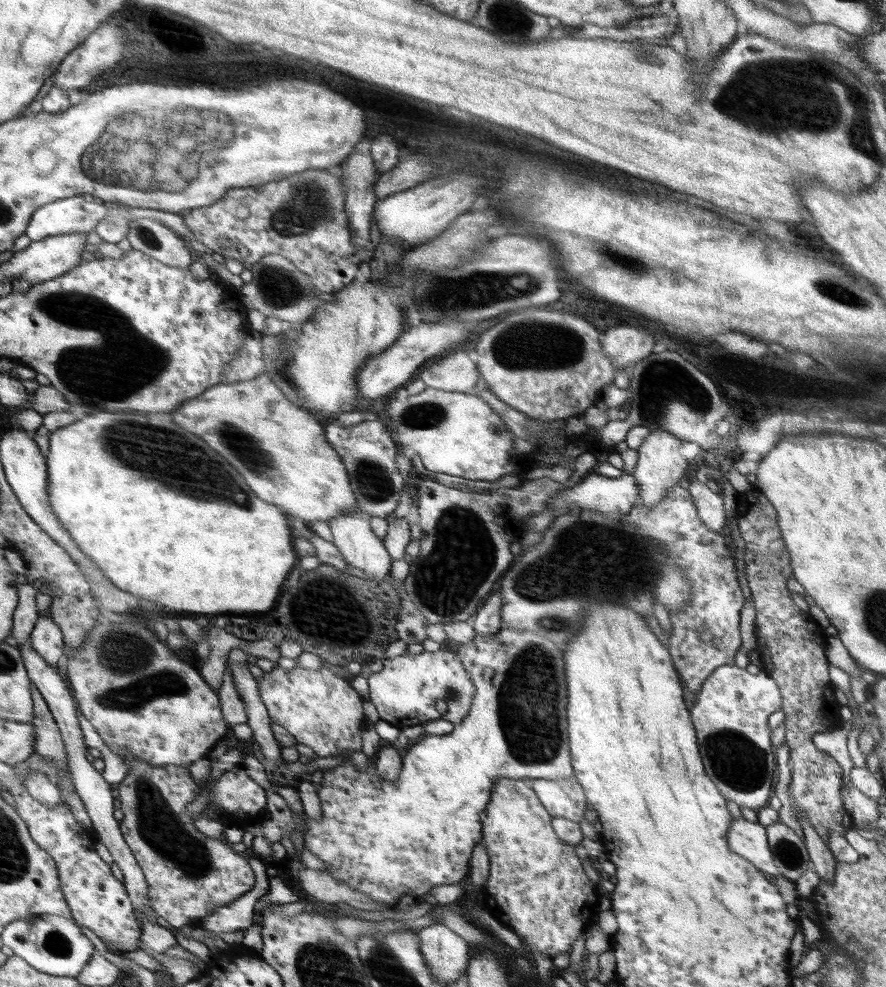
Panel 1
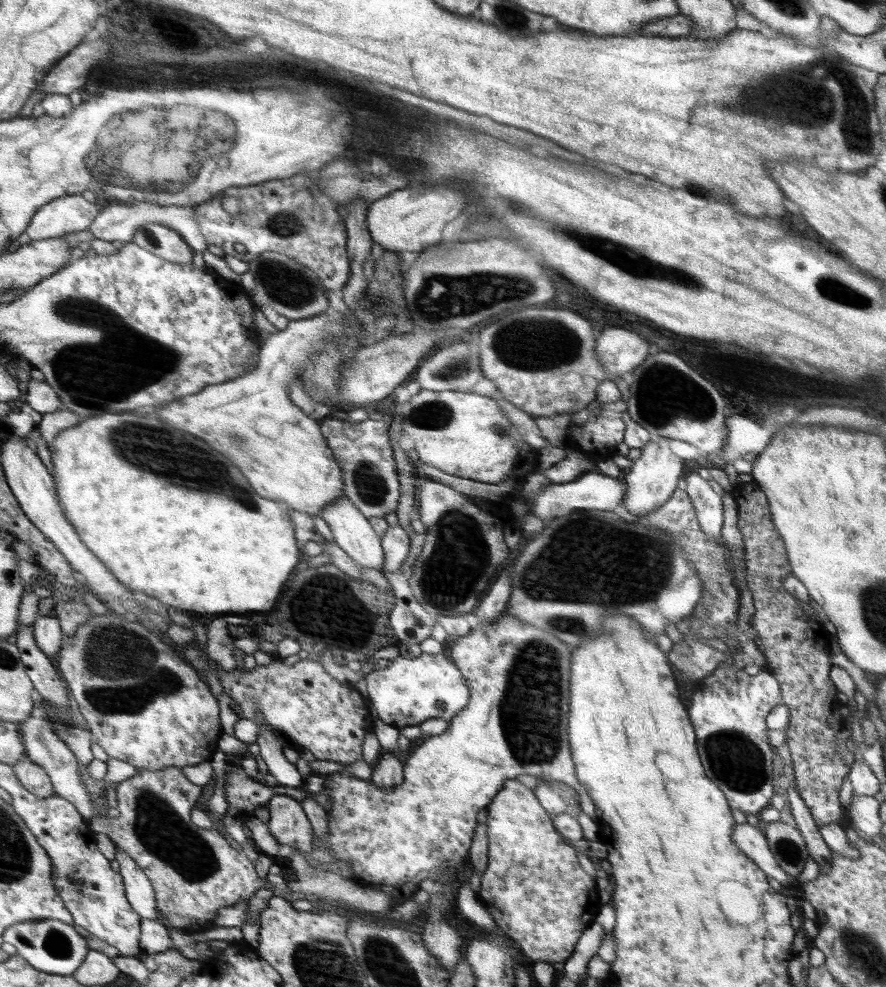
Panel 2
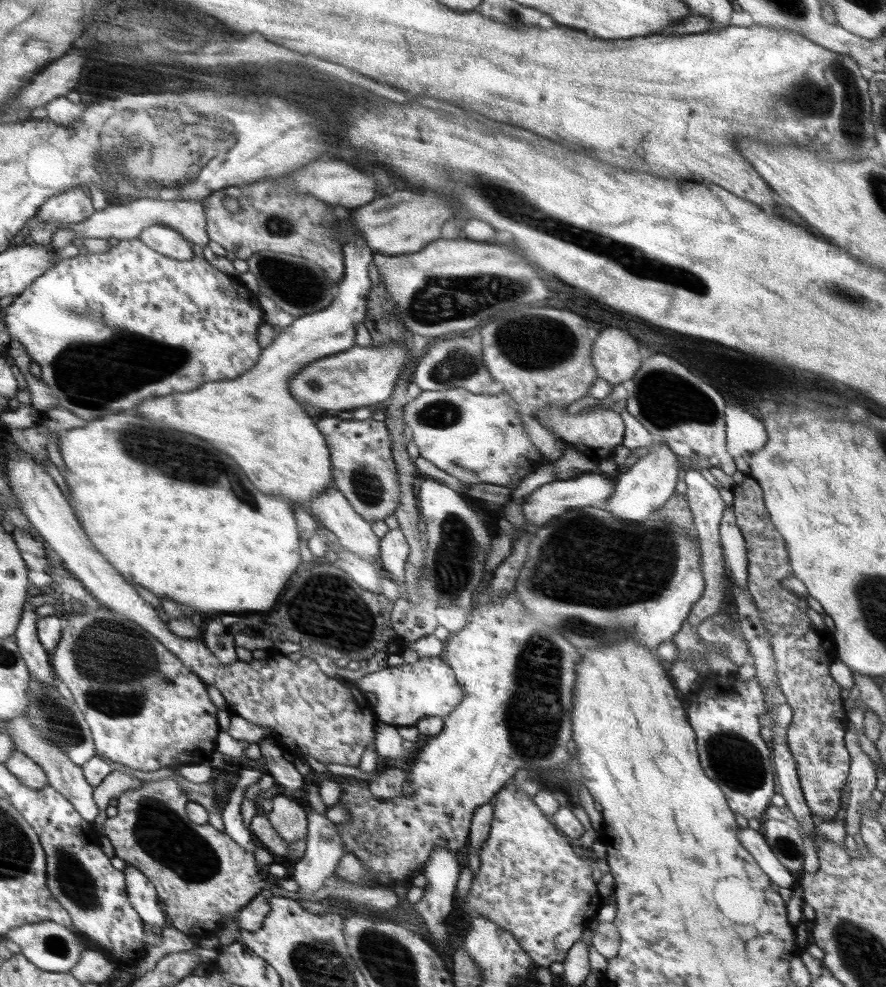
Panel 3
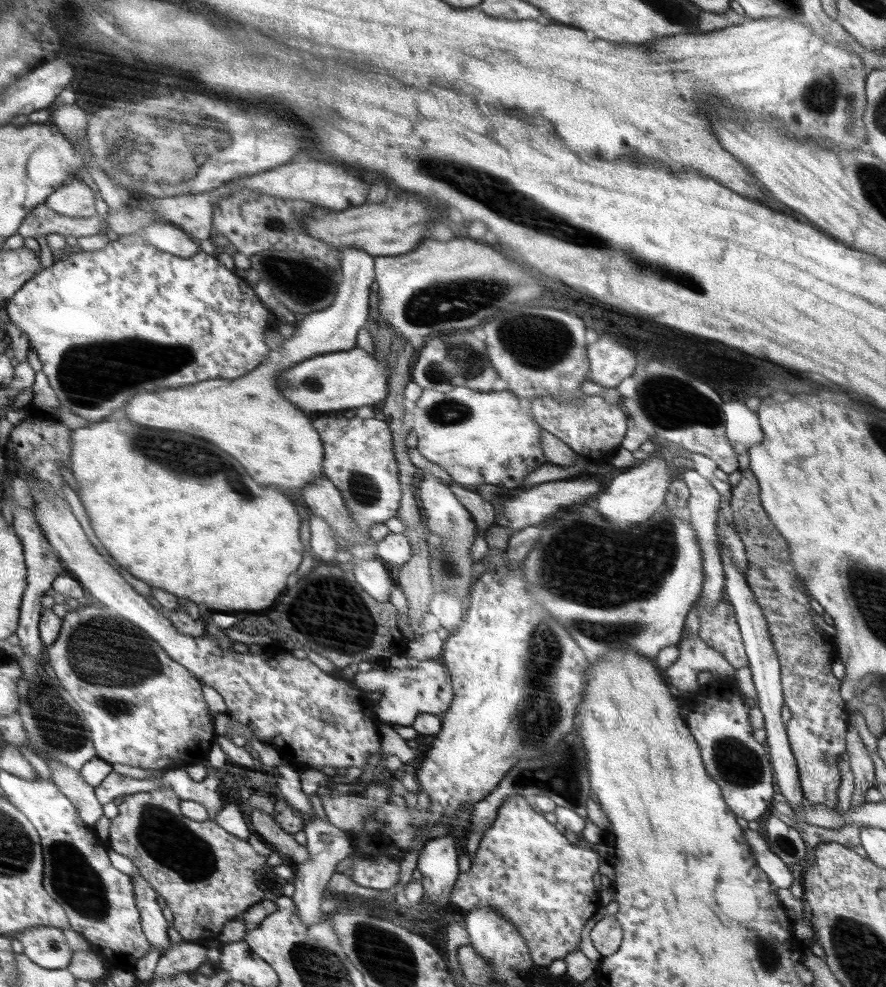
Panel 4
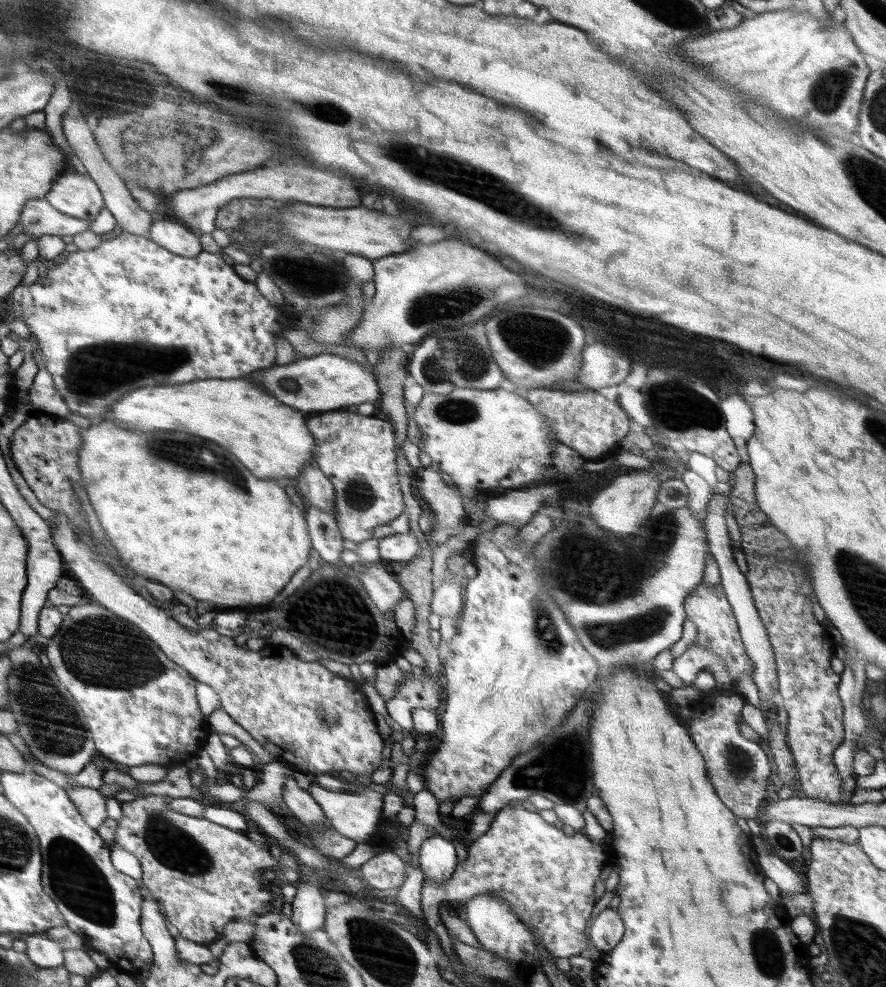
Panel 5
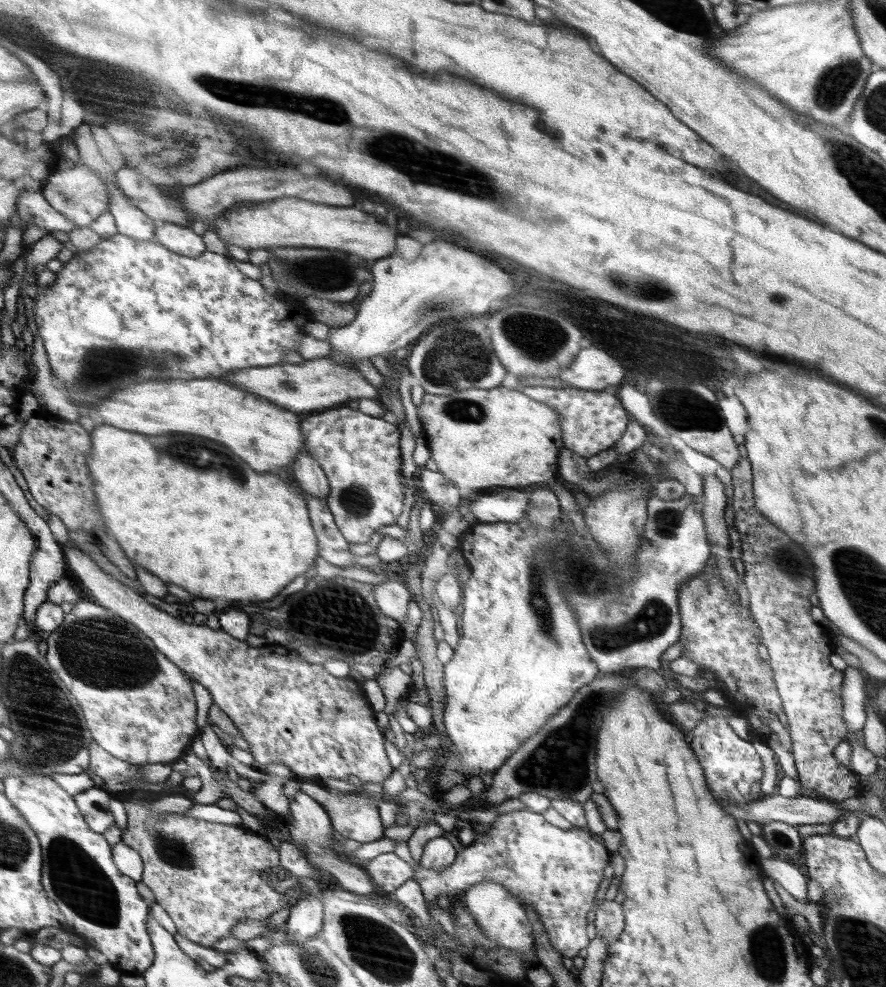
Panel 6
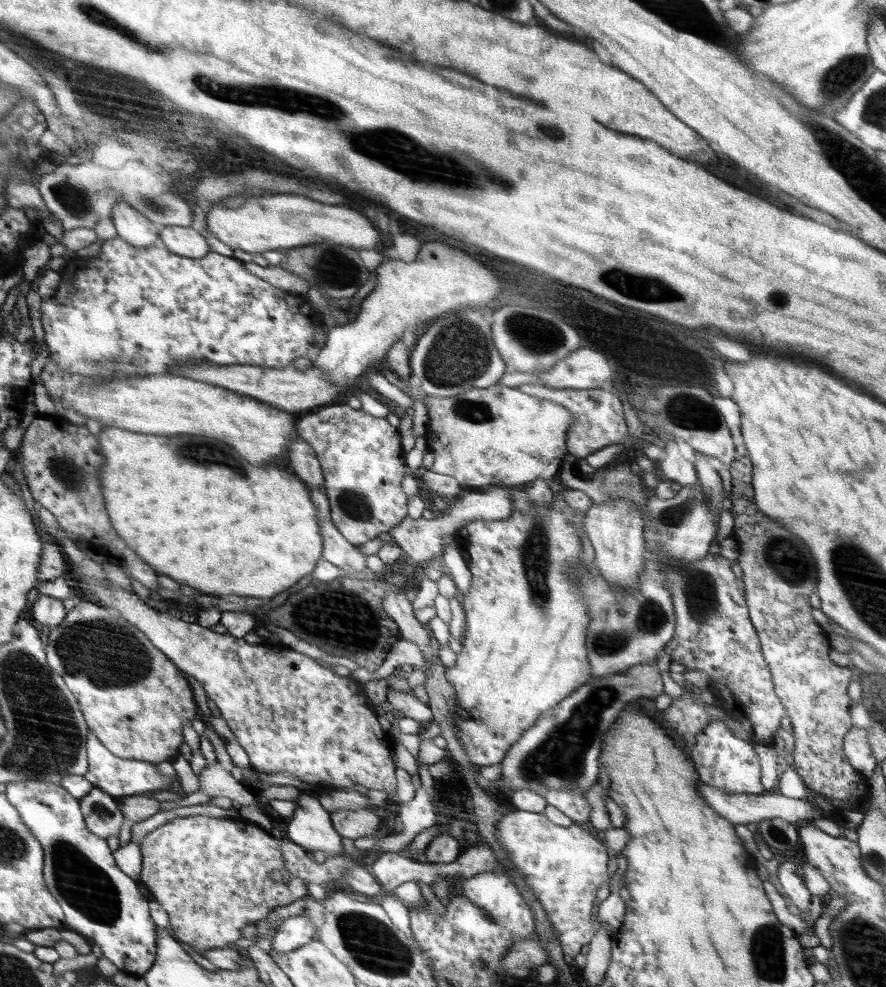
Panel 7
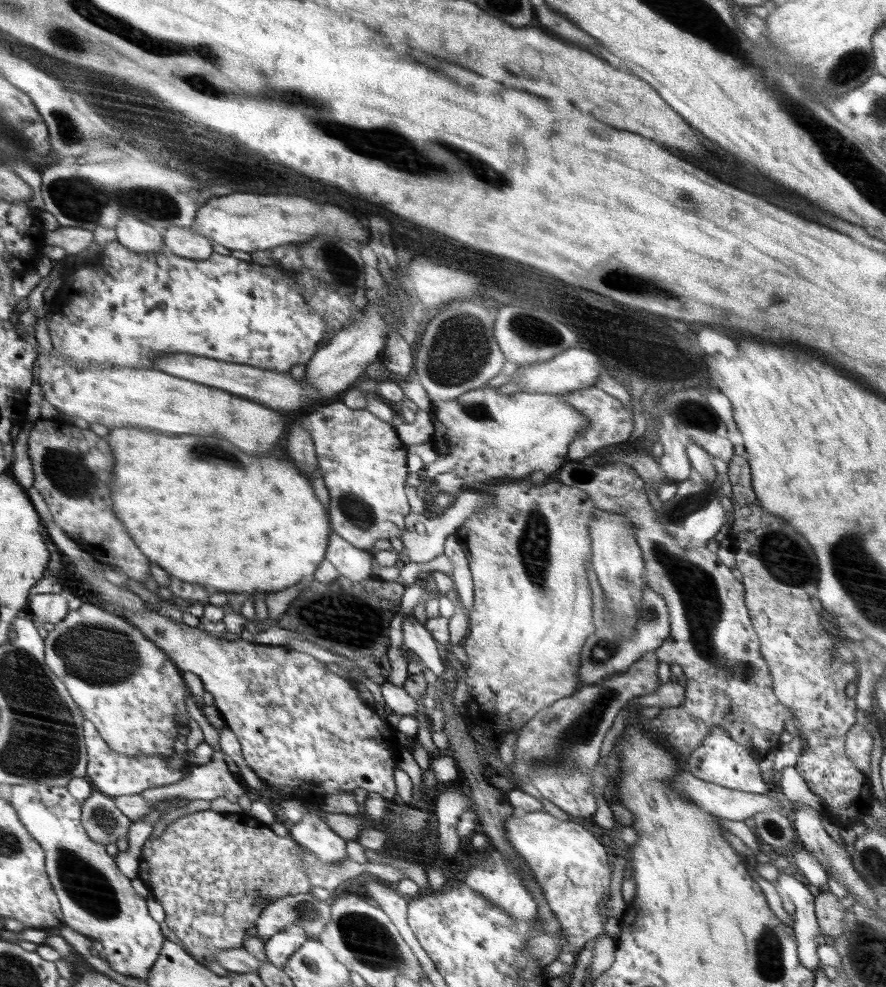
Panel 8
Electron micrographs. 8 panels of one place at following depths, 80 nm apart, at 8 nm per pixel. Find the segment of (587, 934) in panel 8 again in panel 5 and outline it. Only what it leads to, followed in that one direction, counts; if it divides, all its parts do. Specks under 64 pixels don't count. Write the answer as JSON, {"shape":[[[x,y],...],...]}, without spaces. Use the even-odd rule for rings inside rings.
{"shape":[[[510,801],[501,808],[490,824],[490,830],[477,838],[468,848],[467,858],[463,863],[457,863],[455,873],[450,880],[438,884],[425,878],[421,892],[422,916],[430,918],[430,908],[436,910],[438,902],[459,902],[466,904],[482,893],[496,894],[510,905],[518,918],[533,934],[534,941],[539,938],[539,944],[548,954],[556,958],[568,958],[580,955],[586,948],[586,922],[596,904],[594,884],[606,864],[606,854],[602,848],[588,840],[586,834],[576,832],[574,836],[566,836],[556,825],[544,822],[539,812],[529,811],[518,801]],[[384,851],[357,868],[361,882],[381,891],[395,889],[405,881],[406,866],[393,851]]]}

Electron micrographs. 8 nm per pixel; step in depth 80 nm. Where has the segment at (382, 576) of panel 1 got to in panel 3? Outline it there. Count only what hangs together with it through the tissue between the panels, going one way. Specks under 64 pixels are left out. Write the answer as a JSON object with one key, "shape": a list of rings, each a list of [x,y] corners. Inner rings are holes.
{"shape":[[[335,486],[326,489],[322,495],[311,500],[312,514],[316,520],[320,520],[322,524],[333,532],[339,540],[338,547],[353,552],[361,556],[364,560],[374,560],[380,556],[381,538],[374,534],[372,523],[362,518],[357,513],[351,502],[346,499]]]}

